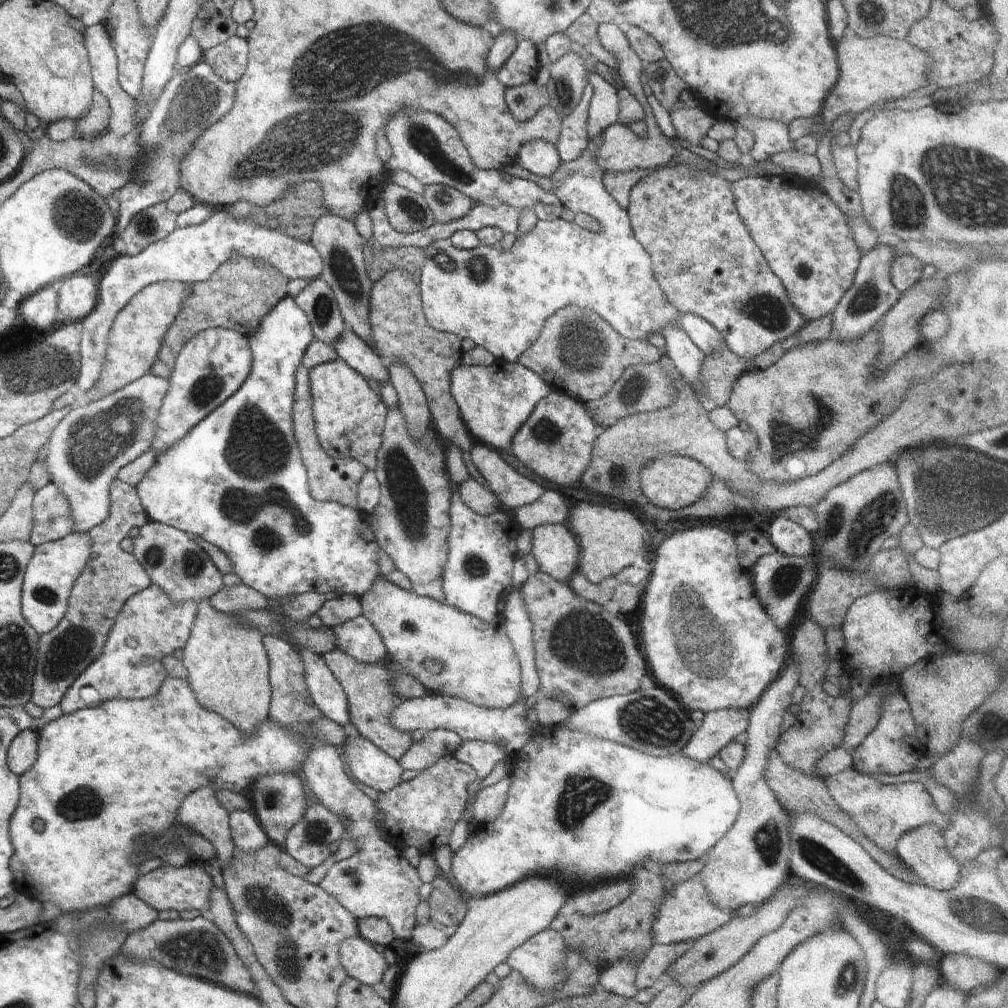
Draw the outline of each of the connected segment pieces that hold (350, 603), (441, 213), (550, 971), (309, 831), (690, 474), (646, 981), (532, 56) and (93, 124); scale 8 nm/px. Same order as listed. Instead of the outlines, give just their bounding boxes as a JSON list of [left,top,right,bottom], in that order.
[[317,595,362,629],[422,185,474,223],[506,929,567,991],[282,803,347,868],[639,455,713,511],[635,940,693,989],[496,39,539,87],[76,88,111,139]]

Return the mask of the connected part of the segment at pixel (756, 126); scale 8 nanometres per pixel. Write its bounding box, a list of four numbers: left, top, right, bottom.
[732,115,795,161]

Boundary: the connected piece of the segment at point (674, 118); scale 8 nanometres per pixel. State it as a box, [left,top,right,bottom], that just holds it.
[670,106,716,146]

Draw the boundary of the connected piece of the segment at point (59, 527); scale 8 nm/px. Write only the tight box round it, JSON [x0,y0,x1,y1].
[29,481,75,545]

